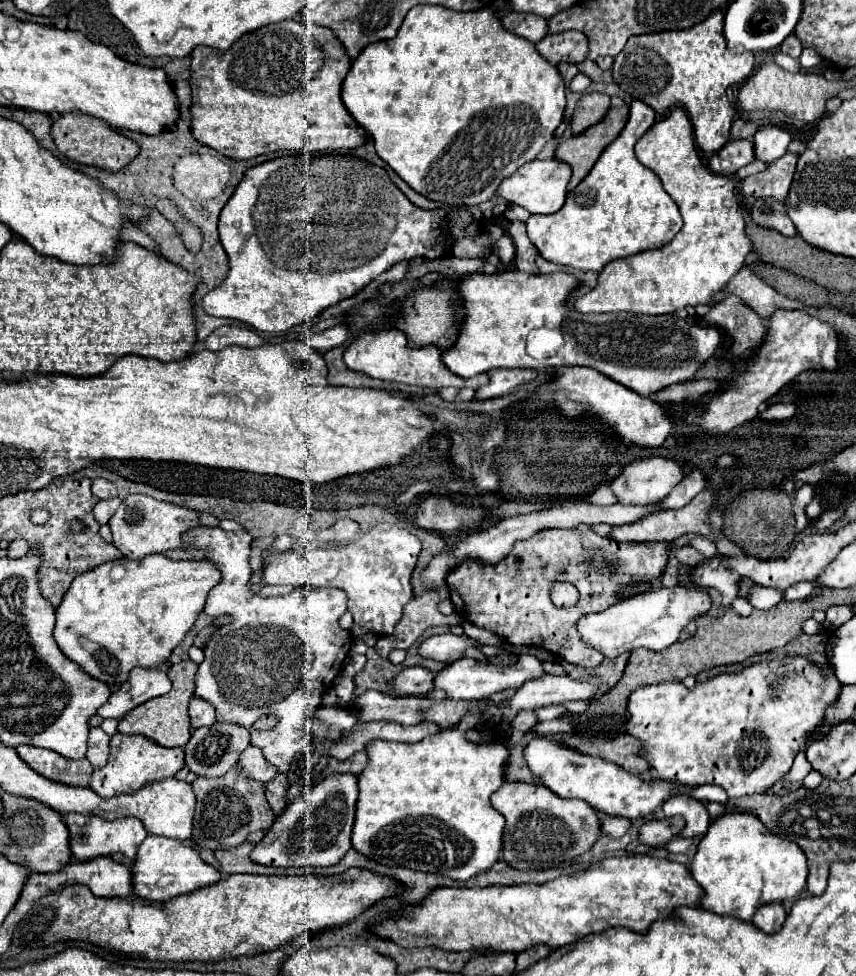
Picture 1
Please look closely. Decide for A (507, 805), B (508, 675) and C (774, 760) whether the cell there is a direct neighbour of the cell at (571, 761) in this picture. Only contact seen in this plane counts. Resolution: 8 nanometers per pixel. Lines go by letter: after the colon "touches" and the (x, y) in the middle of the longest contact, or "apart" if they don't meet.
A: touches (571, 798)
B: apart
C: touches (667, 780)

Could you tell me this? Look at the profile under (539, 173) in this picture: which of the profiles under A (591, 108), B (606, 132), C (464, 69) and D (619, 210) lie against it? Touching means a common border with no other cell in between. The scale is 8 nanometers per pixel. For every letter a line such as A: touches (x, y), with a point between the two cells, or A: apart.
A: apart
B: touches (570, 170)
C: touches (513, 173)
D: touches (555, 212)

